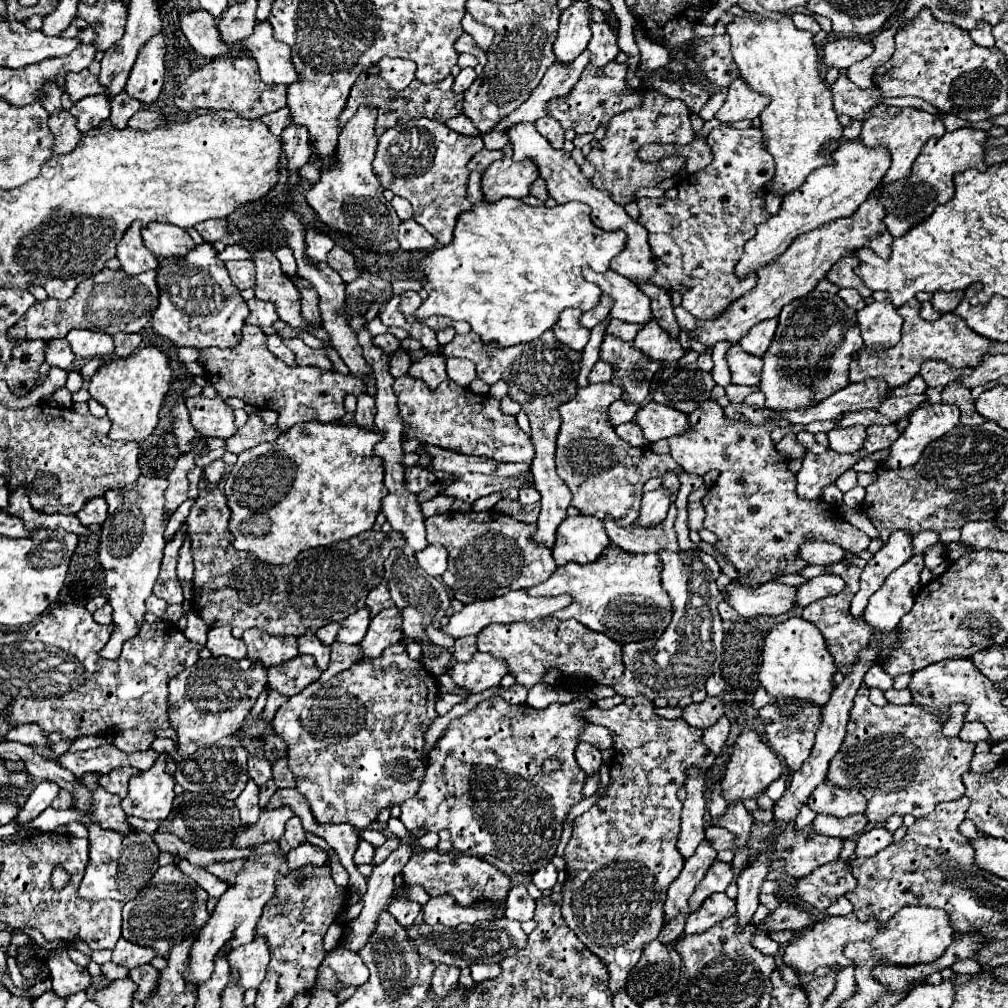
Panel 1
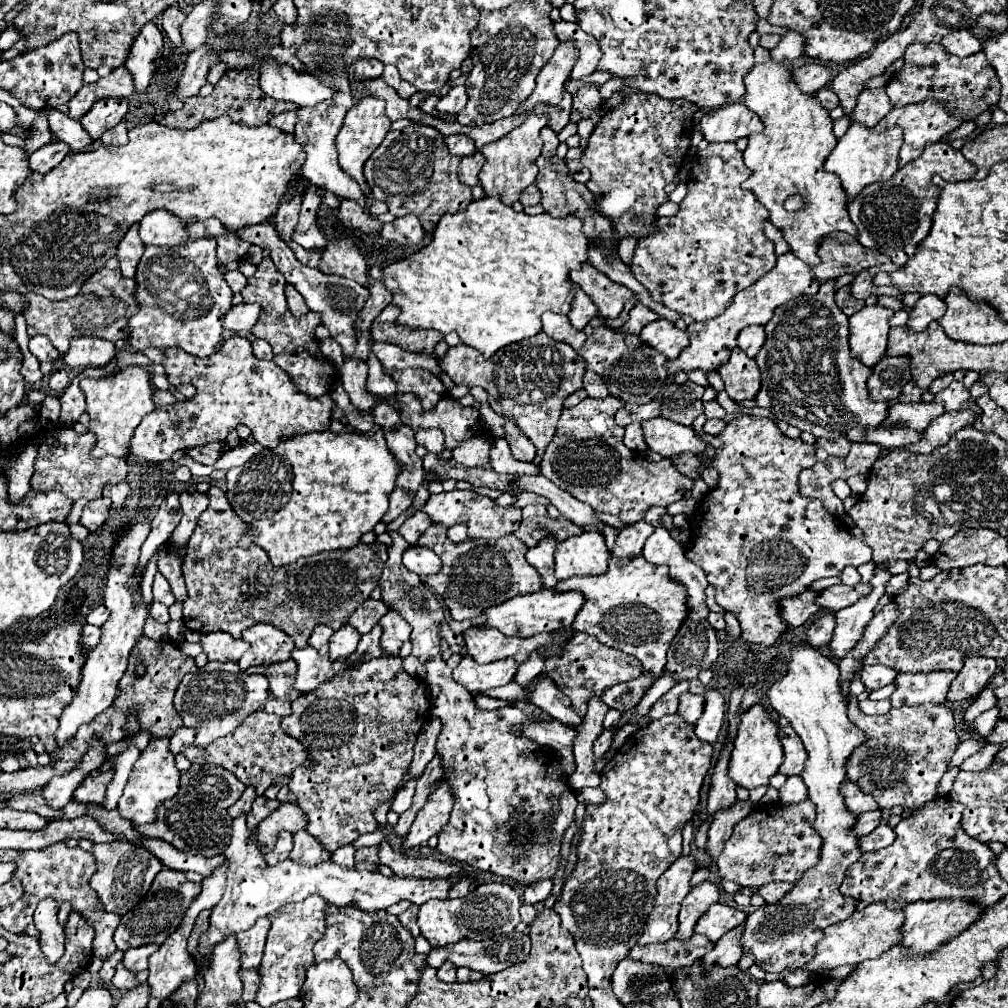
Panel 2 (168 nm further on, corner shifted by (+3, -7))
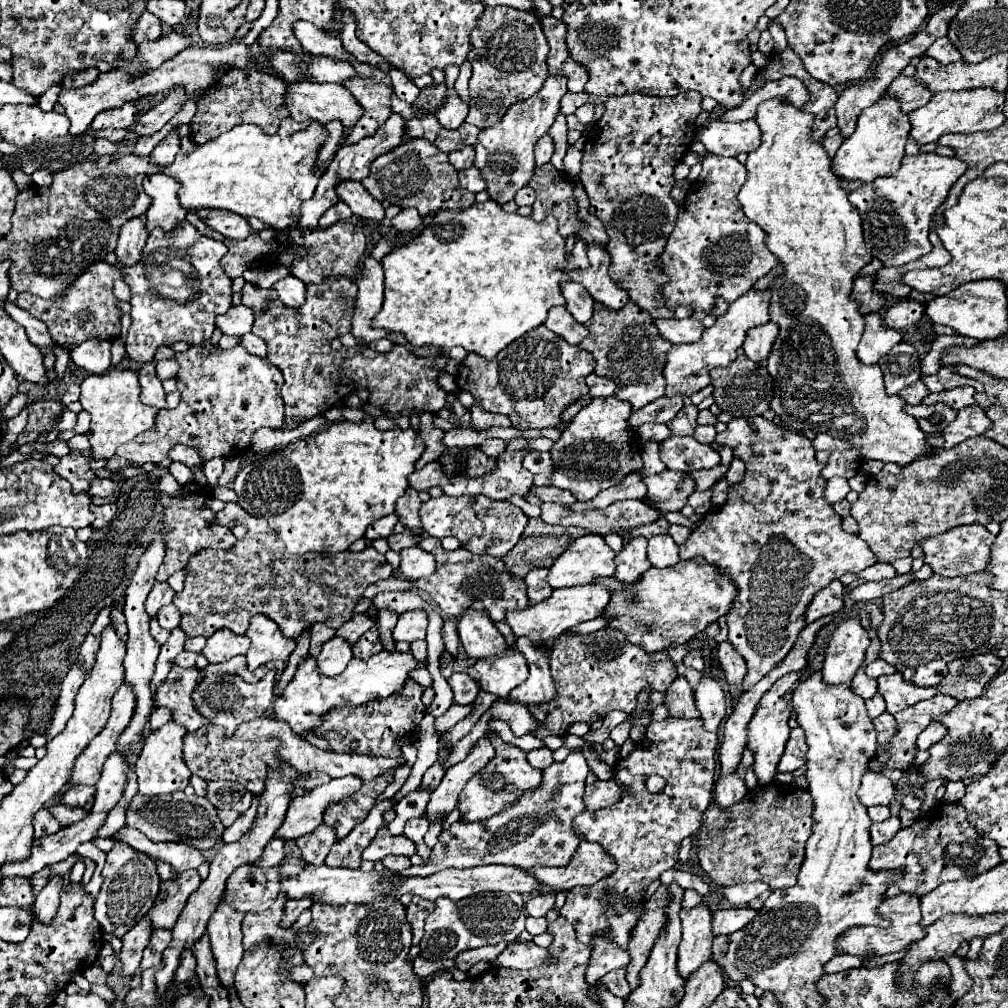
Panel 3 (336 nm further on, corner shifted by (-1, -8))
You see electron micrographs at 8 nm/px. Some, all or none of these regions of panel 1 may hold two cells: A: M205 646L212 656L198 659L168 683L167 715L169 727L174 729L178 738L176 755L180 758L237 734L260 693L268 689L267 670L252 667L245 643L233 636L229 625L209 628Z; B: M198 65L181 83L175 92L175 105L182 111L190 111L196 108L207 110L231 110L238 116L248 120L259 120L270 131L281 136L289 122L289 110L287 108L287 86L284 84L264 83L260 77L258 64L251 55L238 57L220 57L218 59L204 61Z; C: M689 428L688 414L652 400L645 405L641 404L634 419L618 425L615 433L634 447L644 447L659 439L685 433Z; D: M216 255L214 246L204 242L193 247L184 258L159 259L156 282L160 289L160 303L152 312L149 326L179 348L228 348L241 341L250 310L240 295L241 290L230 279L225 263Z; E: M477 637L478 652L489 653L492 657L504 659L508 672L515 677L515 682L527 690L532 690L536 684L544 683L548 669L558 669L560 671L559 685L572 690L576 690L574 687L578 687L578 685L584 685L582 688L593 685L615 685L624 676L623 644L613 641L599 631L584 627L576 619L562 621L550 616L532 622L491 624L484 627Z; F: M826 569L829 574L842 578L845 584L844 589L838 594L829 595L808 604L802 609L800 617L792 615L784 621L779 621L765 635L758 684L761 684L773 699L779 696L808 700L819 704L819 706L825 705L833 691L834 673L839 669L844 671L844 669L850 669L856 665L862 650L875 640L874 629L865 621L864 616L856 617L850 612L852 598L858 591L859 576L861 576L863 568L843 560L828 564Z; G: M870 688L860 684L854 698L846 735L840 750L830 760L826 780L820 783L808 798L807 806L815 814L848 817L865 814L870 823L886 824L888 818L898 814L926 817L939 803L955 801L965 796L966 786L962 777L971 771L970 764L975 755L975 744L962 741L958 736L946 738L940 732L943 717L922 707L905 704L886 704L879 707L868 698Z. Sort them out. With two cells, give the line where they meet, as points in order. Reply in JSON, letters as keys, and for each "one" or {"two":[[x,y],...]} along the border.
{"A":{"two":[[212,656],[224,656],[235,659],[246,658]]},"B":{"two":[[286,107],[283,106],[278,110],[264,114],[259,119]]},"C":{"two":[[632,420],[638,425],[649,444]]},"D":"one","E":"one","F":{"two":[[800,616],[810,620],[821,632],[827,651],[833,658],[833,664],[837,669]]},"G":{"two":[[825,782],[840,788],[857,790],[863,796],[866,803],[864,807],[865,813]]}}

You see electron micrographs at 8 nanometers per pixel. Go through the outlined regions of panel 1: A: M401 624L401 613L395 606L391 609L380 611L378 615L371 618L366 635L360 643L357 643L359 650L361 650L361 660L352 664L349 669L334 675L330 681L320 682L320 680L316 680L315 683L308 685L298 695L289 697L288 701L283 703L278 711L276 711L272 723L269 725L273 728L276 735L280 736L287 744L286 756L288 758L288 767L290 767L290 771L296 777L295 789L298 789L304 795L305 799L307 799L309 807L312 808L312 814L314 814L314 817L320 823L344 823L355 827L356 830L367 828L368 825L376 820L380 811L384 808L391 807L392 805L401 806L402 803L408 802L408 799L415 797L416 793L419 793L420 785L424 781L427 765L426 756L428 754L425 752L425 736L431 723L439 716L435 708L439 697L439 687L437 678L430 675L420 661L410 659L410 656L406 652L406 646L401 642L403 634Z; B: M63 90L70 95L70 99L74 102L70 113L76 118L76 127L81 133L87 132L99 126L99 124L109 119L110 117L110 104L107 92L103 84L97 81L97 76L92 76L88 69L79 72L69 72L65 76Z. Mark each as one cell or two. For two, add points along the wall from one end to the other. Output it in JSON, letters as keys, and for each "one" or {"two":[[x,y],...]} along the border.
{"A":{"two":[[400,642],[395,642],[388,646],[378,656],[361,659]]},"B":{"two":[[104,92],[84,96],[74,103]]}}

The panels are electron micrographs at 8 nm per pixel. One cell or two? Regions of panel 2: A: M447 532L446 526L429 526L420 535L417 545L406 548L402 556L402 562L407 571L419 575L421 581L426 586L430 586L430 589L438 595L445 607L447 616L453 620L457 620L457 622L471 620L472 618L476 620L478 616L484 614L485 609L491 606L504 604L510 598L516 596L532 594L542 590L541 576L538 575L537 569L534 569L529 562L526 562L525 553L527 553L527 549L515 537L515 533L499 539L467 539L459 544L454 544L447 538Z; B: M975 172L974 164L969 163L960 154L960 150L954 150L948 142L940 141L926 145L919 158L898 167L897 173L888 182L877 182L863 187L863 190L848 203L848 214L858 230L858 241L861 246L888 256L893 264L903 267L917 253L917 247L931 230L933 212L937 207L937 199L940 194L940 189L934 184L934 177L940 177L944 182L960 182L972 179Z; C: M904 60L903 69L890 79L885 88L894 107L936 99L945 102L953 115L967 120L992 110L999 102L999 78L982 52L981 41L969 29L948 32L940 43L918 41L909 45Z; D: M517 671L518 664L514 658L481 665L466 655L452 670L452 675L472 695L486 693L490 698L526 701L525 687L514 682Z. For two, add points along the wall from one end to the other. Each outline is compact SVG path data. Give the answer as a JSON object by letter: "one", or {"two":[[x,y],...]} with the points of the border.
{"A":{"two":[[417,545],[429,547],[438,556],[441,563],[440,568],[434,573],[419,576]]},"B":"one","C":{"two":[[940,43],[948,53],[959,57],[965,57],[979,50],[981,51]]},"D":{"two":[[513,681],[511,680],[503,685],[492,687],[485,692]]}}

